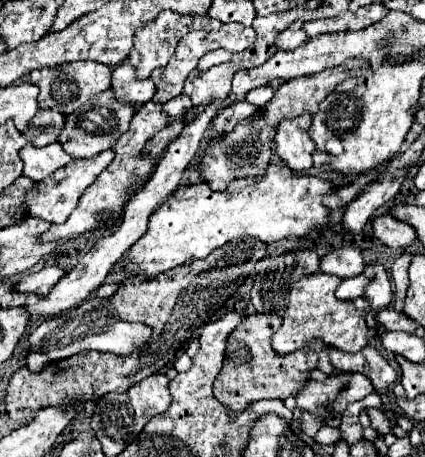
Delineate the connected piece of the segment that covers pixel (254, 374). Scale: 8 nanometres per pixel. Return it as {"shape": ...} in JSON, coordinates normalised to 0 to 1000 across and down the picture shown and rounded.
{"shape":[[[576,681],[567,711],[534,742],[525,807],[501,842],[501,860],[525,886],[534,886],[548,899],[572,899],[581,895],[586,882],[609,873],[694,869],[704,842],[718,829],[727,829],[722,816],[746,799],[751,772],[760,764],[760,746],[741,746],[741,764],[732,755],[718,755],[713,764],[699,764],[685,777],[656,777],[638,759],[638,737],[661,711],[666,711],[666,691],[652,685]]]}

